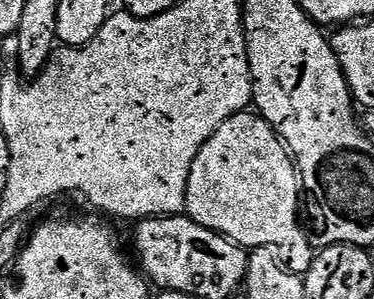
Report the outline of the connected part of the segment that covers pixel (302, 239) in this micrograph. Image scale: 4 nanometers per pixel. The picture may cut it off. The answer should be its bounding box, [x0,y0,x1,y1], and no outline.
[185,111,313,274]

